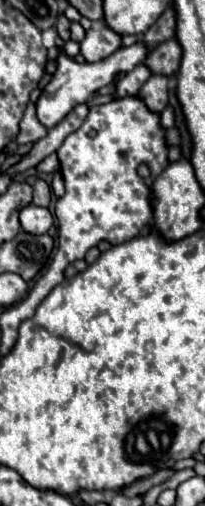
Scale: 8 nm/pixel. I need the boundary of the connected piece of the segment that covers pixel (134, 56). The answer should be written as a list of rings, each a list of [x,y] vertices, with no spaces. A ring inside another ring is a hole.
[[[57,35],[55,45],[59,48],[60,53],[57,57],[57,71],[53,75],[53,79],[47,83],[47,87],[43,89],[39,101],[37,101],[37,119],[45,129],[55,127],[69,111],[73,111],[75,105],[85,103],[91,95],[95,95],[97,89],[113,83],[117,73],[127,73],[131,71],[135,65],[143,63],[147,57],[147,49],[141,43],[135,43],[131,47],[121,47],[119,51],[115,51],[111,57],[99,61],[99,63],[77,63],[71,57],[67,57],[63,53],[65,42]]]

